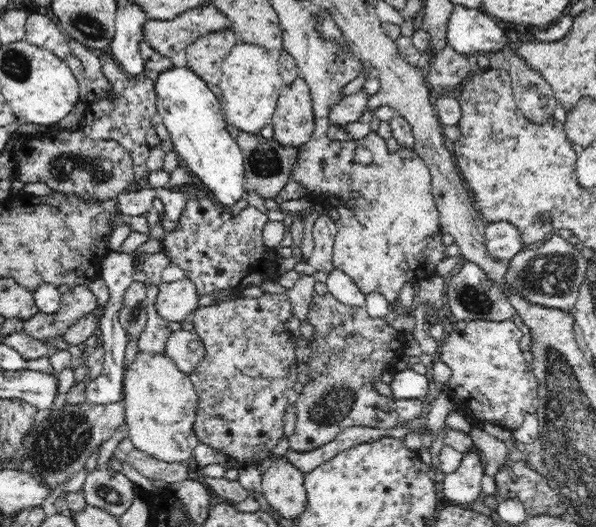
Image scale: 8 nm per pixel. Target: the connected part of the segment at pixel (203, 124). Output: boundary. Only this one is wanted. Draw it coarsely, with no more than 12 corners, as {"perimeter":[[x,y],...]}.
{"perimeter":[[188,68],[160,74],[158,114],[192,176],[231,209],[244,155]]}

